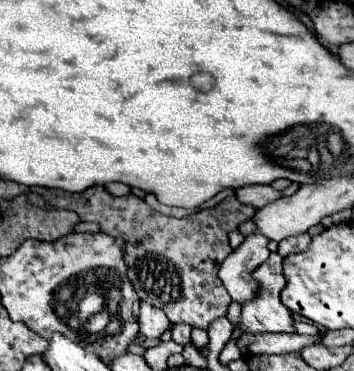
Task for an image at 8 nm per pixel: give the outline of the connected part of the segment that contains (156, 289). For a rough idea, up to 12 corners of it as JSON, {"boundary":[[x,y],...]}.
{"boundary":[[103,186],[31,190],[123,238],[139,300],[207,330],[217,272],[255,208],[229,196],[187,218]]}

